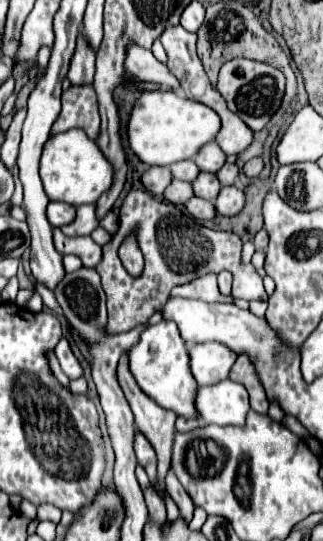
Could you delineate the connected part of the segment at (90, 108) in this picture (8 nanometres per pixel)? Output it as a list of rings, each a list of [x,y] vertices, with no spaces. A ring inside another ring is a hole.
[[[77,86],[63,92],[63,110],[51,130],[51,134],[81,128],[93,140],[99,134],[99,110],[93,86]]]

